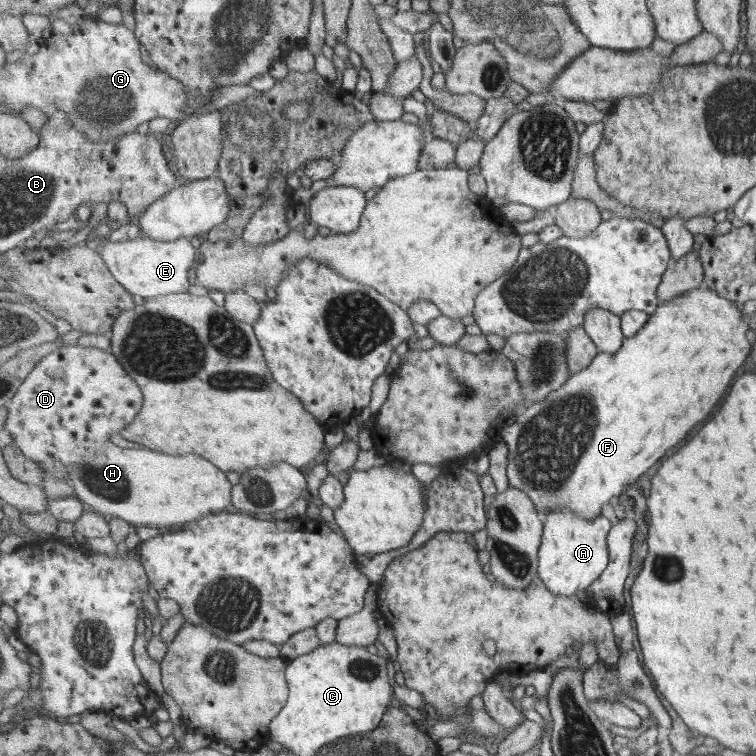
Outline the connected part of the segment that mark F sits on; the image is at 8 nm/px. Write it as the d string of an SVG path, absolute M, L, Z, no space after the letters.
M699 286L696 289L688 290L688 293L672 298L672 300L663 301L660 308L650 315L647 324L635 336L627 337L624 345L615 354L600 352L591 366L583 369L580 373L571 374L569 380L559 390L549 394L541 402L530 404L525 412L518 415L513 424L503 427L501 440L507 442L507 446L509 446L509 463L507 463L509 484L529 496L539 516L545 518L557 509L570 509L574 514L587 521L601 517L603 508L607 504L621 500L625 496L626 488L631 486L639 476L643 476L657 460L661 460L661 456L665 456L667 450L671 450L675 444L679 444L695 424L705 420L705 416L711 412L711 408L717 404L717 400L723 396L735 370L743 364L747 352L750 352L749 346L751 346L749 344L751 340L745 338L747 332L751 334L751 326L741 316L737 302L721 298L714 291Z

